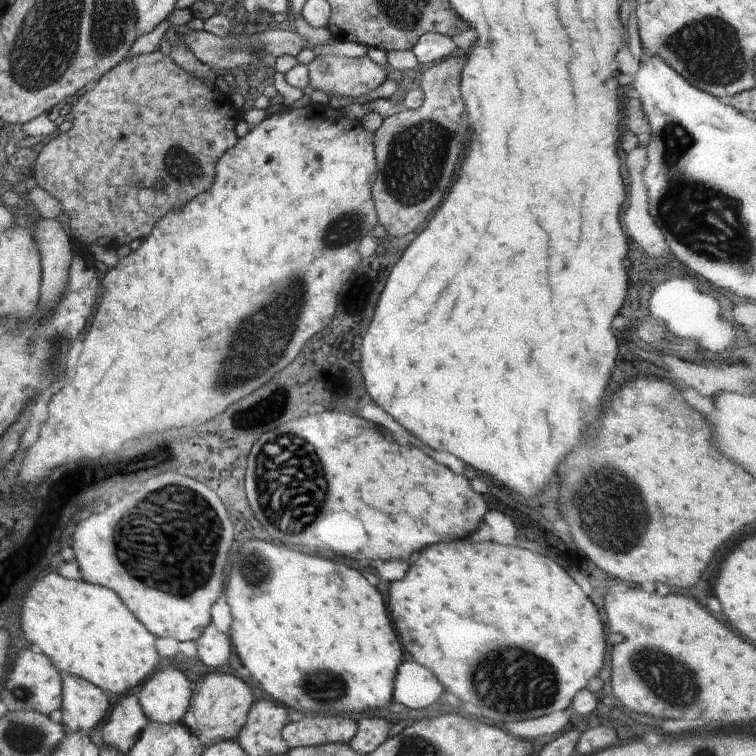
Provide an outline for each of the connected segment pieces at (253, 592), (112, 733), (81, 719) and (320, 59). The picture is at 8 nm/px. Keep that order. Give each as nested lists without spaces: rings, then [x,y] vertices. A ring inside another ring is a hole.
[[[260,540],[246,542],[246,550],[244,546],[240,550],[242,554],[236,558],[238,566],[250,566],[262,572],[228,574],[225,592],[232,609],[232,626],[227,634],[242,666],[256,678],[256,684],[264,692],[303,714],[364,714],[394,701],[394,678],[404,652],[386,614],[382,596],[360,572],[326,558]]]
[[[127,695],[120,700],[100,732],[103,747],[113,747],[126,755],[136,742],[149,722],[134,695]]]
[[[62,674],[61,693],[62,723],[73,733],[93,730],[98,726],[110,708],[110,700],[98,686],[82,678]]]
[[[328,55],[316,56],[315,60],[306,65],[309,71],[309,84],[314,90],[333,94],[338,98],[356,100],[376,90],[387,80],[387,71],[379,66],[367,55],[361,58],[347,58],[344,56]]]

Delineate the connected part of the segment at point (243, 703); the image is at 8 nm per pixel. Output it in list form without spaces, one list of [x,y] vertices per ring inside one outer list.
[[[219,672],[208,674],[206,678],[196,681],[190,708],[181,723],[198,738],[204,748],[221,741],[236,740],[246,725],[247,715],[254,701],[250,686],[239,676]]]

